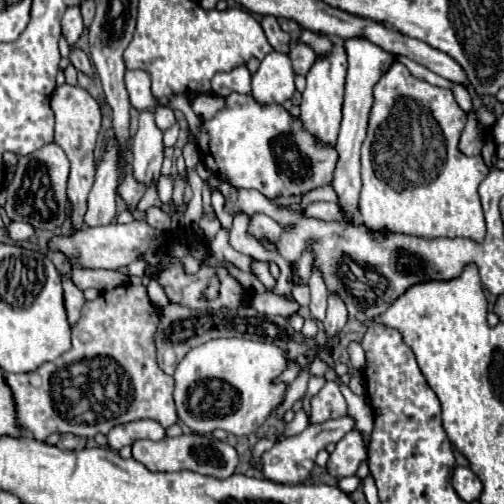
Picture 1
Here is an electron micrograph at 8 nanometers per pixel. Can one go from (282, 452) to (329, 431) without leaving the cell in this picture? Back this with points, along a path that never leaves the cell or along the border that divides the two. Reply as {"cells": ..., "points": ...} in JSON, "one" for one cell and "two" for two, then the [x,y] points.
{"cells":"one","points":[[306,443]]}

